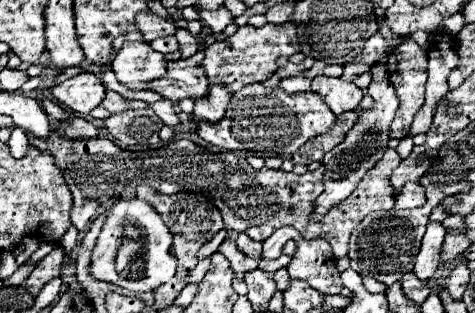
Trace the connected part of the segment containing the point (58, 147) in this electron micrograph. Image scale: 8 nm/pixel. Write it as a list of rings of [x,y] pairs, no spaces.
[[[51,130],[49,140],[37,140],[37,136],[29,136],[29,132],[25,134],[29,138],[29,144],[33,144],[41,152],[49,152],[55,158],[55,164],[61,168],[65,184],[69,186],[73,196],[71,222],[81,232],[91,222],[97,208],[109,206],[113,196],[121,196],[121,192],[127,188],[149,184],[161,194],[175,194],[175,192],[205,194],[219,208],[227,228],[235,232],[245,232],[253,240],[263,242],[277,228],[284,226],[293,226],[307,240],[325,238],[331,244],[335,258],[347,256],[349,236],[367,214],[375,210],[393,208],[395,194],[389,178],[403,160],[393,148],[387,148],[385,156],[365,174],[365,178],[360,181],[353,194],[341,204],[333,206],[319,221],[311,218],[311,212],[317,196],[323,192],[323,168],[307,172],[303,176],[271,168],[253,170],[249,162],[235,152],[215,154],[185,138],[171,140],[157,150],[131,152],[115,146],[111,140],[105,138],[69,140],[61,136],[57,130]]]

